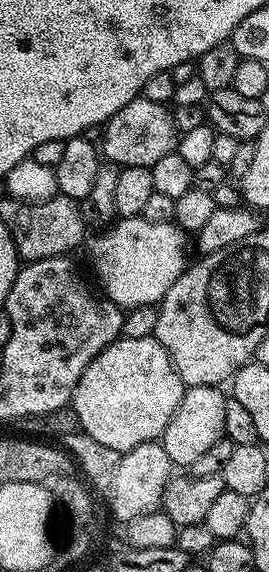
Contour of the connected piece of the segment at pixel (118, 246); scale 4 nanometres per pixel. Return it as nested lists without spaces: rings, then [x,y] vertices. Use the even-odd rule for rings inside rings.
[[[119,217],[102,234],[103,237],[103,285],[106,296],[124,310],[130,311],[139,305],[152,305],[162,301],[163,296],[177,283],[184,271],[183,237],[184,230],[174,223],[153,223],[141,217]]]

